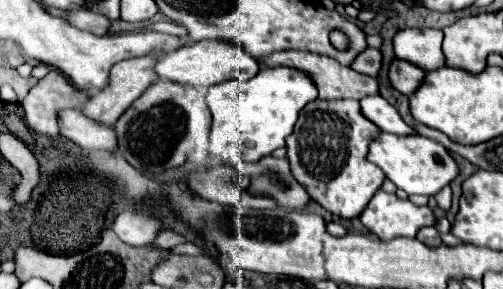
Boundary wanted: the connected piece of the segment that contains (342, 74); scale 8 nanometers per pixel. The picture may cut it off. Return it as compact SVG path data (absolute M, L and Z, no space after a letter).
M275 52L273 56L269 56L269 60L263 60L265 66L293 66L293 68L301 68L303 72L311 72L309 76L313 76L313 82L319 88L319 98L321 100L339 100L339 98L351 98L351 100L361 100L365 96L373 96L379 94L379 82L377 78L365 76L361 72L355 72L349 66L341 66L335 58L329 56L321 56L315 52Z

